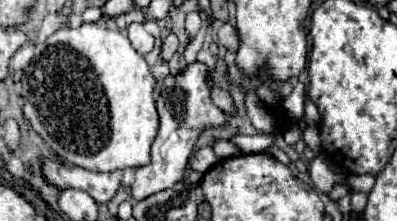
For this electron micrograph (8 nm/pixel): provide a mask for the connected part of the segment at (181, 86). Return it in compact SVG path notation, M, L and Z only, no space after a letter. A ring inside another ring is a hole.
M199 61L189 65L183 73L169 75L163 81L163 85L159 87L157 109L161 117L161 127L151 145L151 163L135 171L135 183L131 187L131 195L135 201L141 201L163 189L169 189L177 181L181 181L187 167L187 159L193 151L199 133L205 127L217 127L227 121L223 111L211 101L211 89L207 85L207 67Z

